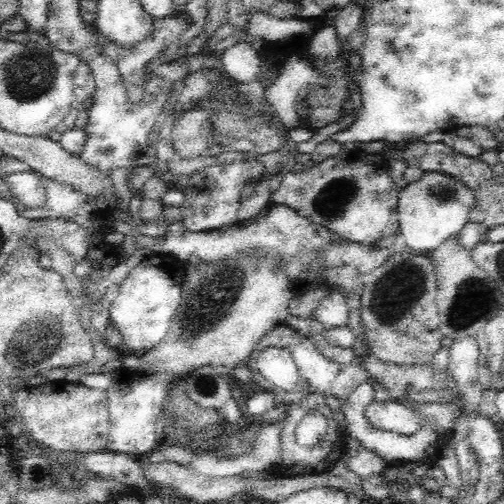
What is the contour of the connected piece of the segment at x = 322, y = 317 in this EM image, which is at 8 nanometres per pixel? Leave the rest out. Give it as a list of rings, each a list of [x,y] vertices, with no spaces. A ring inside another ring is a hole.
[[[331,289],[329,294],[320,300],[312,316],[325,330],[346,325],[349,320],[346,295],[340,290]]]

